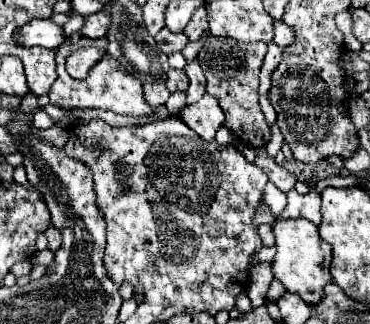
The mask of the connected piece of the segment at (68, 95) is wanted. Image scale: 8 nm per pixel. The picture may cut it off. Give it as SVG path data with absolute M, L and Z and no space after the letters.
M80 39L78 43L64 43L58 53L56 53L56 65L58 65L58 77L48 93L50 97L50 103L56 105L56 107L64 107L64 109L74 109L74 107L80 107L80 109L110 109L114 113L122 113L122 115L146 115L146 113L152 113L152 107L146 107L146 101L144 101L144 95L142 95L142 83L138 79L134 79L130 73L122 71L122 69L112 69L110 65L110 57L104 53L104 57L88 71L88 75L84 79L74 79L66 73L66 57L72 55L76 49L82 49L82 47L100 47L100 49L106 49L106 39Z

